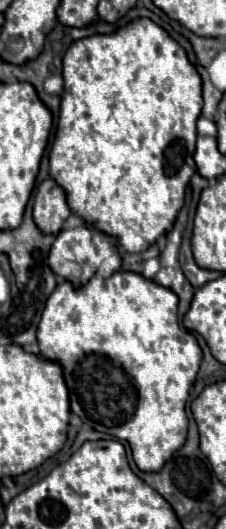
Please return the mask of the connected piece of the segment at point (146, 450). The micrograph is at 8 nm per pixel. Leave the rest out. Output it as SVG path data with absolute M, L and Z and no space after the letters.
M117 271L111 277L99 277L95 273L87 285L77 289L71 281L59 281L47 299L37 327L41 357L63 365L71 411L93 429L129 441L133 461L141 471L159 471L187 437L185 405L189 387L199 371L201 349L197 339L179 327L177 301L171 289L163 289L163 285L141 273Z

